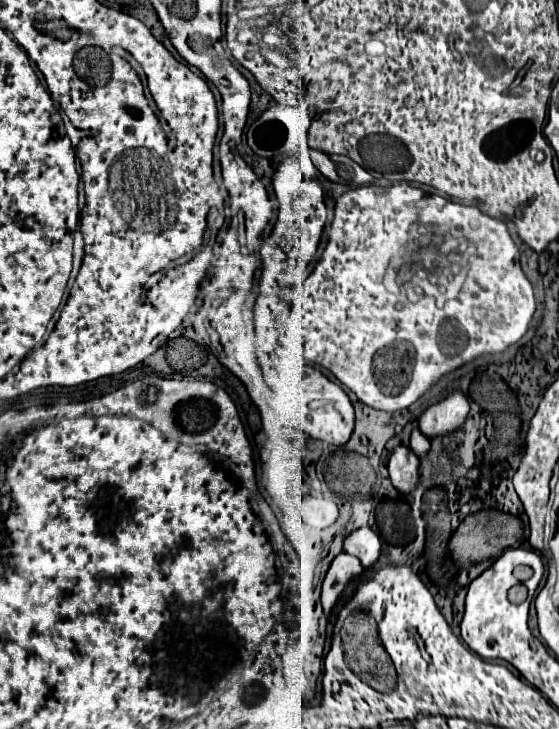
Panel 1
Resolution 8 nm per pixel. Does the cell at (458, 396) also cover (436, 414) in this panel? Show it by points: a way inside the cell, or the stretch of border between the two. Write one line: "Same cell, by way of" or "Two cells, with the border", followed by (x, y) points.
Same cell, by way of (448, 409)

